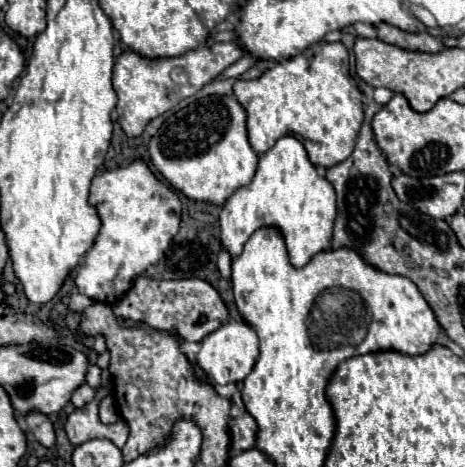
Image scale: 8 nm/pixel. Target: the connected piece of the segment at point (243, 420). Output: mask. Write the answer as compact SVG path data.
M244 415L240 419L232 419L230 425L230 437L232 437L232 449L234 451L246 451L256 447L256 437L258 437L258 425L252 415Z

